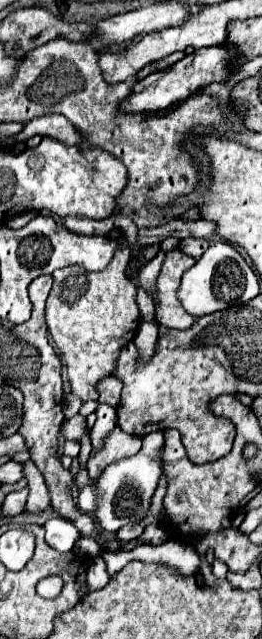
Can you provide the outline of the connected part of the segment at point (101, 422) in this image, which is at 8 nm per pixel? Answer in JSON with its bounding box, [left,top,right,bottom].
[90,404,116,450]

